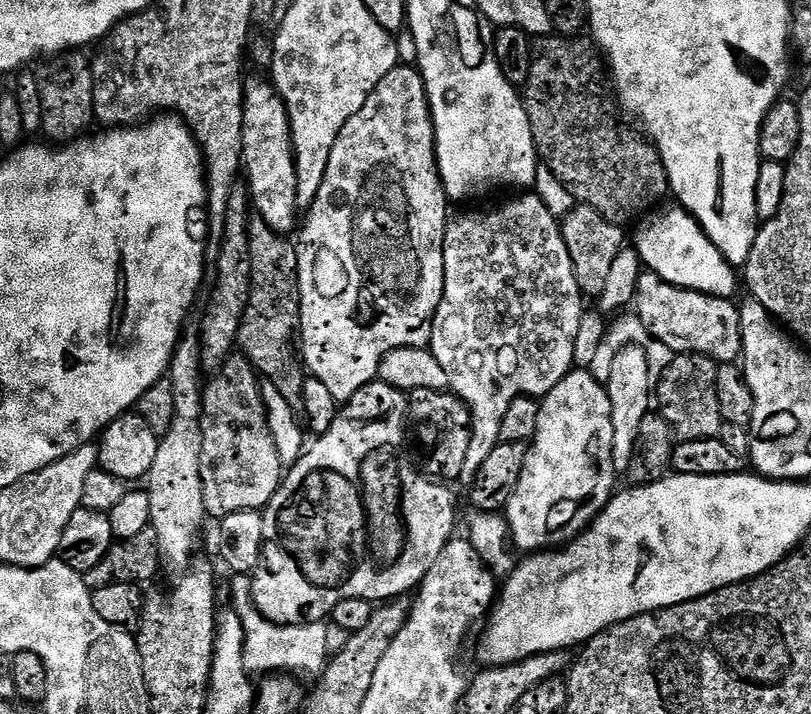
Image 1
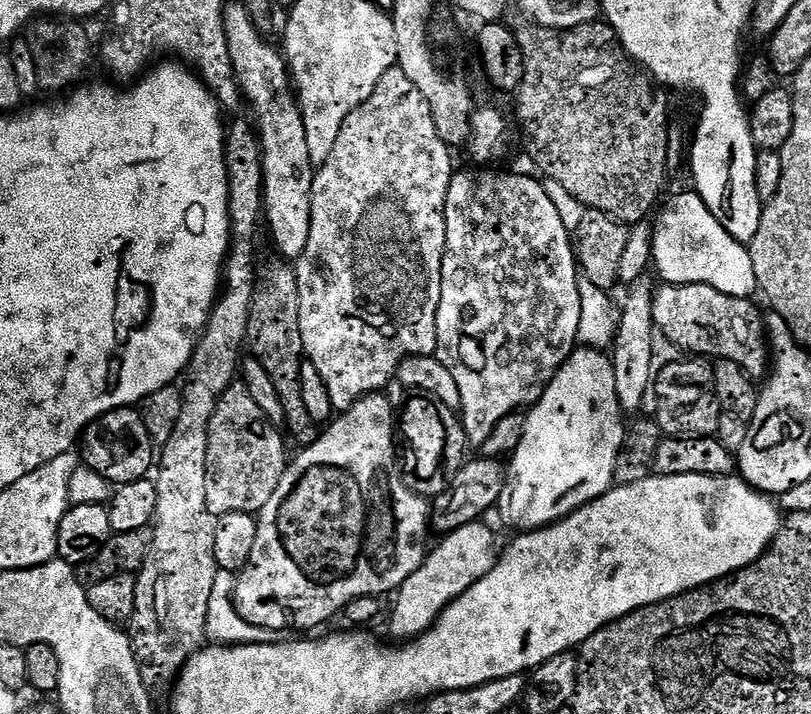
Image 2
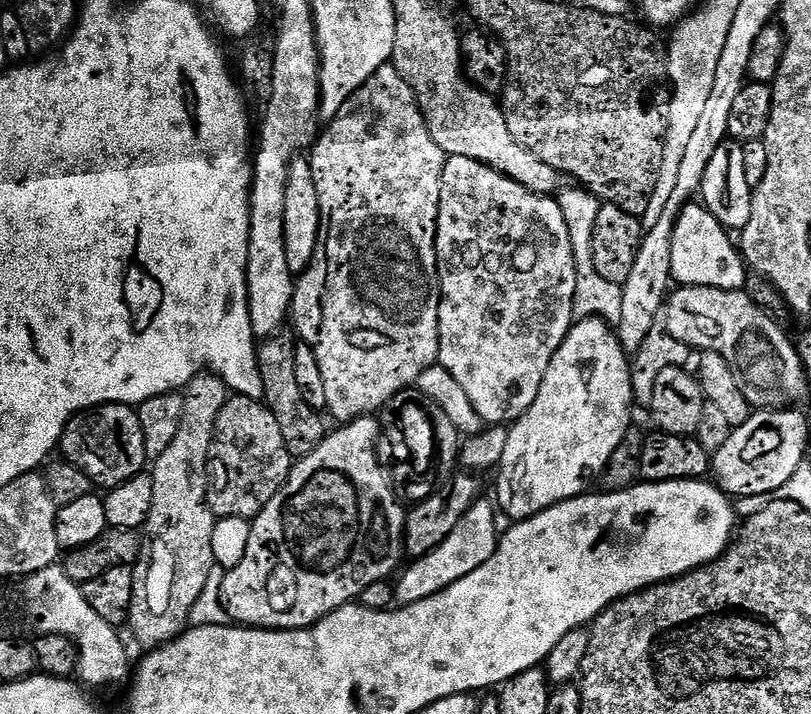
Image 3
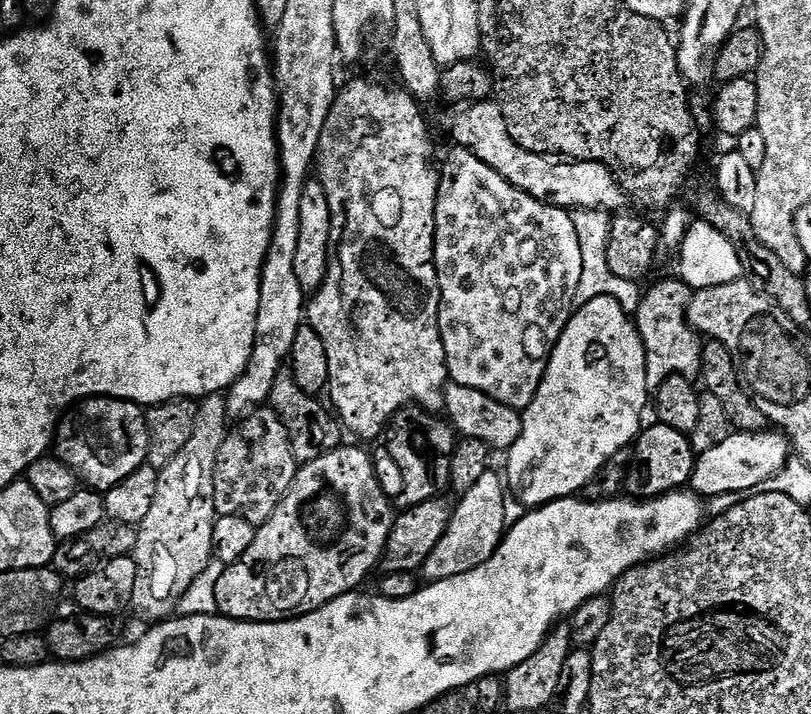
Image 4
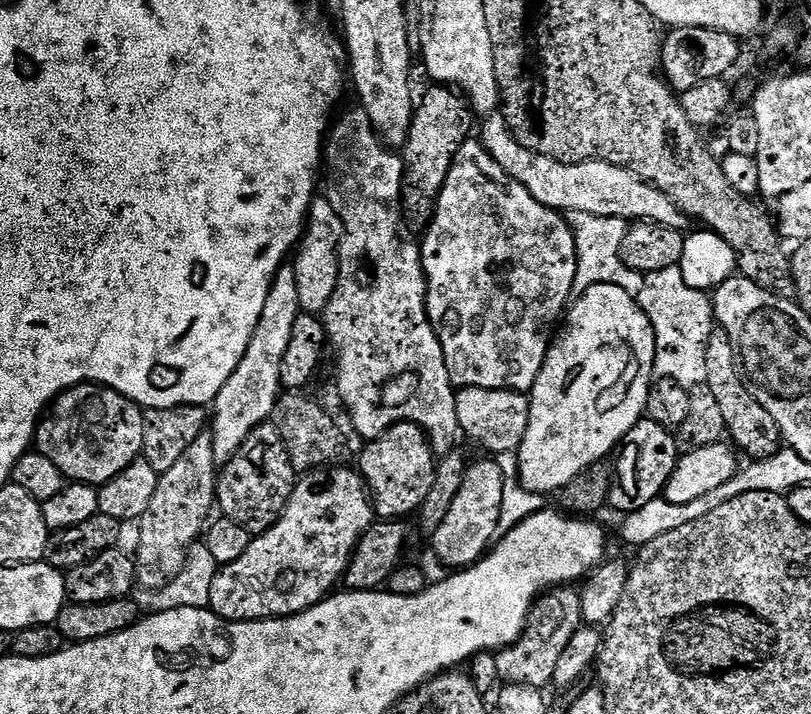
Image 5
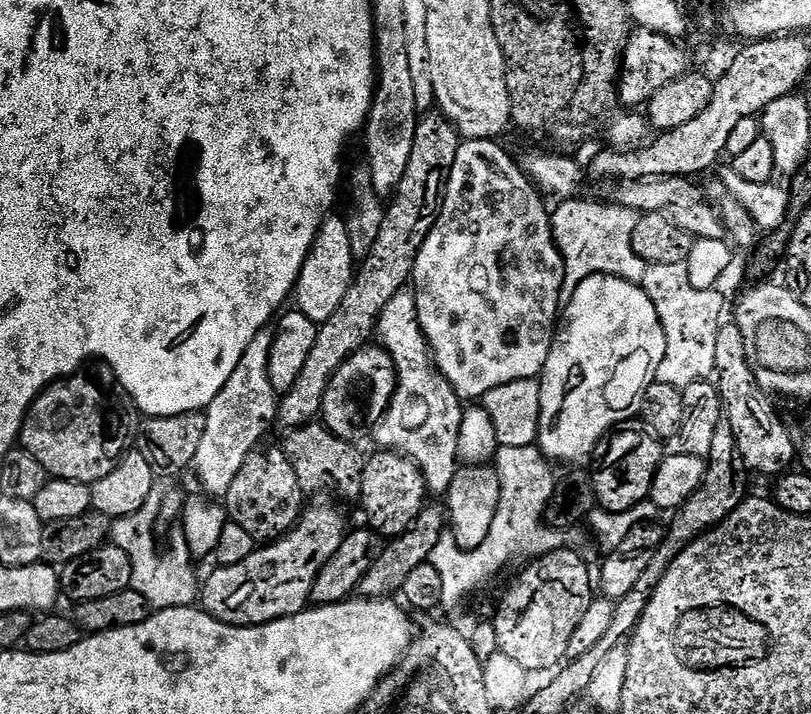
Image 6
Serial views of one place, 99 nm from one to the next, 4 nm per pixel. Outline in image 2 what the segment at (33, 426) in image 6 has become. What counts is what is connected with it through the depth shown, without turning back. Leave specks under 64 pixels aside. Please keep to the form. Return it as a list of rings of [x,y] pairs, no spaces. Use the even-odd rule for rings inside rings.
[[[132,406],[102,414],[85,428],[82,437],[83,463],[90,470],[98,470],[98,474],[102,474],[102,478],[106,478],[113,486],[145,479],[154,468],[152,451],[154,445],[150,434],[146,434],[140,413]]]

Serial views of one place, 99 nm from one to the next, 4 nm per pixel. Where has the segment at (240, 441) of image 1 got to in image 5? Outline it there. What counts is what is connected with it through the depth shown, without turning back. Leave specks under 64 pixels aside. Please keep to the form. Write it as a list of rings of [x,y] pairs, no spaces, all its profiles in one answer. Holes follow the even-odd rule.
[[[271,422],[260,424],[238,446],[238,454],[219,469],[216,481],[216,504],[227,519],[238,522],[247,532],[259,534],[270,530],[280,520],[295,488],[298,473],[292,467],[290,454]]]

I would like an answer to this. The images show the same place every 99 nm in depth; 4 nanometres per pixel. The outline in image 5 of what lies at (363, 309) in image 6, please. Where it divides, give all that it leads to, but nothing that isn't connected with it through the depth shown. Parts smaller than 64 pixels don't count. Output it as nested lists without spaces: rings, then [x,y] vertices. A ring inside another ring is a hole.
[[[433,83],[431,87],[425,90],[424,97],[421,100],[419,97],[418,103],[415,105],[410,134],[402,149],[404,157],[402,208],[407,219],[409,216],[410,219],[417,220],[421,226],[427,225],[431,221],[436,210],[436,199],[440,197],[440,191],[446,182],[446,174],[450,174],[450,166],[454,162],[458,150],[462,150],[464,143],[473,135],[472,120],[474,121],[474,113],[467,99],[457,89],[446,84]]]

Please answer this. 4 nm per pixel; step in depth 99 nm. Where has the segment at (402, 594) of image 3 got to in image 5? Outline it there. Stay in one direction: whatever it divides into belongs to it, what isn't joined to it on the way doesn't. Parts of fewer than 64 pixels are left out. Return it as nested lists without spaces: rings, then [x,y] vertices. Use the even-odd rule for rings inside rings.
[[[484,458],[469,463],[462,490],[458,490],[458,498],[450,506],[442,526],[430,537],[434,556],[448,570],[463,570],[473,567],[481,556],[493,547],[497,539],[499,528],[499,515],[502,514],[503,504],[503,472],[497,461]]]

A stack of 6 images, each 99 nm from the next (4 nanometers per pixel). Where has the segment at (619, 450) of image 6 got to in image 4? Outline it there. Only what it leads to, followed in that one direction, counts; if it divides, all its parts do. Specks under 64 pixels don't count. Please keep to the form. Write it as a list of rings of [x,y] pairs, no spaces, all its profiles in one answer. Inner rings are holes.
[[[652,422],[652,425],[645,427],[640,435],[634,441],[636,448],[636,457],[629,463],[626,468],[626,492],[629,497],[639,501],[654,500],[662,496],[667,496],[669,492],[683,489],[691,481],[692,471],[696,465],[698,453],[692,449],[692,441],[687,435],[670,426],[659,422]]]

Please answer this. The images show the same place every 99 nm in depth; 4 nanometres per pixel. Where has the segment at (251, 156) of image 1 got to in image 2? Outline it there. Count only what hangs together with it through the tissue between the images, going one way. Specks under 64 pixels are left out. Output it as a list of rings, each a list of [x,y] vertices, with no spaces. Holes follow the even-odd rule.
[[[229,3],[224,9],[226,46],[230,46],[230,62],[234,66],[236,83],[252,103],[251,119],[260,137],[264,152],[264,213],[266,226],[272,230],[272,240],[281,257],[289,262],[299,260],[310,242],[312,213],[312,183],[316,168],[306,142],[306,126],[300,113],[298,97],[281,49],[258,34],[248,13],[247,3]]]

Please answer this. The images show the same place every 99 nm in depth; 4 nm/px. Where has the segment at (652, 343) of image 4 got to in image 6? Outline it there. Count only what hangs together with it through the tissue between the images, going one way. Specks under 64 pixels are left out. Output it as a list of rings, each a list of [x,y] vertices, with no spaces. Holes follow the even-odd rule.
[[[649,264],[642,287],[650,302],[654,302],[666,334],[666,358],[658,366],[655,383],[683,390],[699,380],[708,380],[716,372],[714,350],[718,347],[720,315],[724,312],[723,294],[720,290],[694,290],[687,264]]]

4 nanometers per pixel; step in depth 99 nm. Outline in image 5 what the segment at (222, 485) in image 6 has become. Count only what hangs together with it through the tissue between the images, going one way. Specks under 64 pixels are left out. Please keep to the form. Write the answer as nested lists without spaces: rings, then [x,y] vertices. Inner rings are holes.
[[[285,266],[276,273],[270,294],[266,294],[262,318],[258,318],[258,326],[254,326],[254,334],[250,338],[250,346],[246,346],[246,354],[242,354],[242,362],[238,362],[234,374],[226,378],[226,386],[222,386],[215,398],[214,411],[210,416],[210,431],[217,465],[223,466],[230,458],[234,458],[234,454],[238,454],[238,446],[242,446],[248,435],[271,417],[274,406],[282,395],[282,358],[286,358],[286,346],[290,346],[294,322],[301,314],[296,270],[295,267]]]

